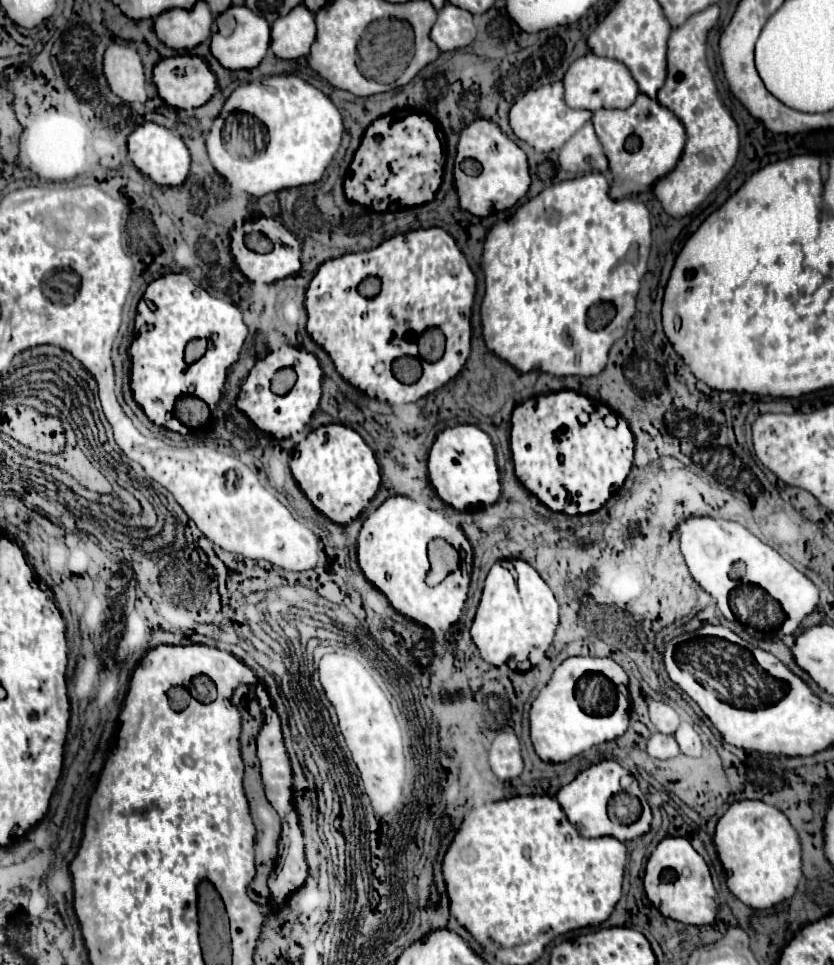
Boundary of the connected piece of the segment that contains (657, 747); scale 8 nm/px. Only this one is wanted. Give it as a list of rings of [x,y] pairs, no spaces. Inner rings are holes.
[[[656,732],[656,734],[648,740],[648,754],[654,756],[654,758],[660,758],[660,760],[666,760],[666,758],[678,756],[678,754],[680,754],[680,748],[678,748],[678,742],[676,742],[674,736]]]

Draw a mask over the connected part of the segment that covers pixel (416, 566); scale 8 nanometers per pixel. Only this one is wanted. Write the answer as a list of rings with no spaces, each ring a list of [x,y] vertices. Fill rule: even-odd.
[[[390,496],[380,504],[380,508],[374,514],[370,514],[364,520],[356,538],[356,558],[366,580],[374,584],[388,598],[390,606],[398,614],[434,632],[448,630],[452,624],[458,622],[470,582],[468,566],[472,564],[470,542],[458,524],[448,522],[438,512],[406,496]],[[438,536],[446,538],[460,552],[462,566],[456,572],[448,574],[438,586],[430,588],[426,584],[426,574],[428,574],[426,544]]]

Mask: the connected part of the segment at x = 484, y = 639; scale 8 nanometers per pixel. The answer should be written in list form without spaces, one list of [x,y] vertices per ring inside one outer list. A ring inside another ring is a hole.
[[[510,560],[496,562],[486,576],[482,600],[478,604],[478,612],[472,623],[472,641],[476,644],[480,656],[494,666],[506,664],[510,658],[518,662],[522,660],[522,656],[526,656],[528,660],[528,654],[532,658],[542,658],[544,650],[548,650],[554,638],[556,626],[558,626],[558,602],[552,590],[546,586],[546,582],[540,578],[540,574],[524,560],[512,560],[512,566]]]

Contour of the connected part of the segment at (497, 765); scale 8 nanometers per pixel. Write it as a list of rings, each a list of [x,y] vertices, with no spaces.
[[[500,732],[490,748],[490,768],[498,778],[520,776],[524,764],[520,754],[520,742],[512,732]]]

